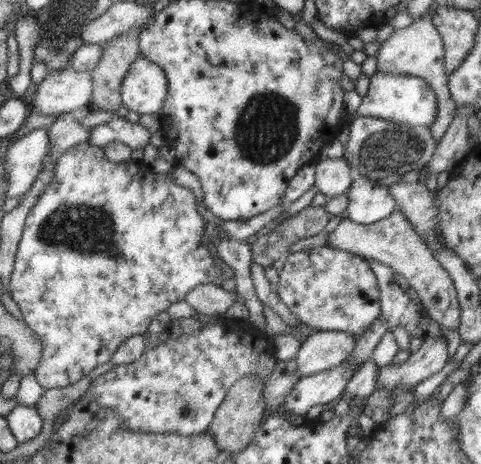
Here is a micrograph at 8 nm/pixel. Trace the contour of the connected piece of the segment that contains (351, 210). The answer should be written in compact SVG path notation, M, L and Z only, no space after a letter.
M354 175L349 186L348 219L358 224L372 224L390 216L398 206L387 185Z

